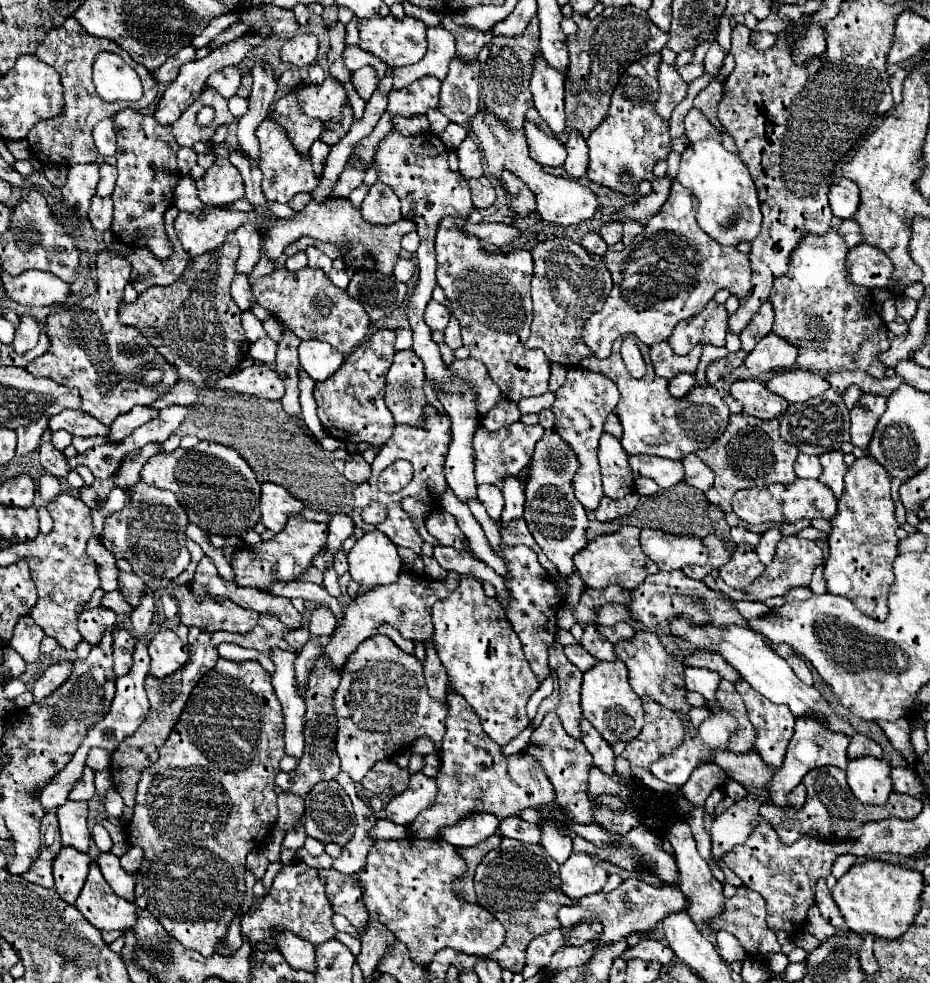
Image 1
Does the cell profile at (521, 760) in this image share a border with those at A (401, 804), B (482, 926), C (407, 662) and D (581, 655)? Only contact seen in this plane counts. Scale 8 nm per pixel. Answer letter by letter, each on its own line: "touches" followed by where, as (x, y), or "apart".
A: touches (430, 805)
B: touches (422, 838)
C: touches (444, 723)
D: apart

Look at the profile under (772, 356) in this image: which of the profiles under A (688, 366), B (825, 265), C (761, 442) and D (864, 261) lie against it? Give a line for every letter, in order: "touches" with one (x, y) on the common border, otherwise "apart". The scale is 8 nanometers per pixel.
A: apart
B: touches (790, 342)
C: apart
D: apart

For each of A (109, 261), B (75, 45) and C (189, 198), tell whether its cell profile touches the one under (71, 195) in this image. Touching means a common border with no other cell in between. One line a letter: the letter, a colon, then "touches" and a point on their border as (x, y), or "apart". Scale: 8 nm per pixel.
A: apart
B: touches (83, 163)
C: apart

